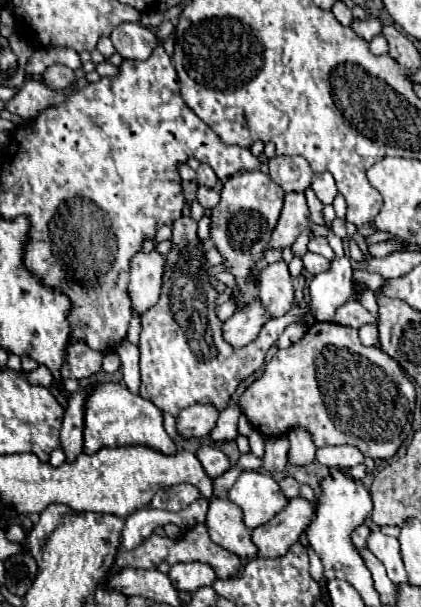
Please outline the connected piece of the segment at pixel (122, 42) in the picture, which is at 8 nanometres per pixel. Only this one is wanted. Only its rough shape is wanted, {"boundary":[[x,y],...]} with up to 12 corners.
{"boundary":[[121,23],[111,41],[123,59],[147,59],[159,45],[139,23]]}

